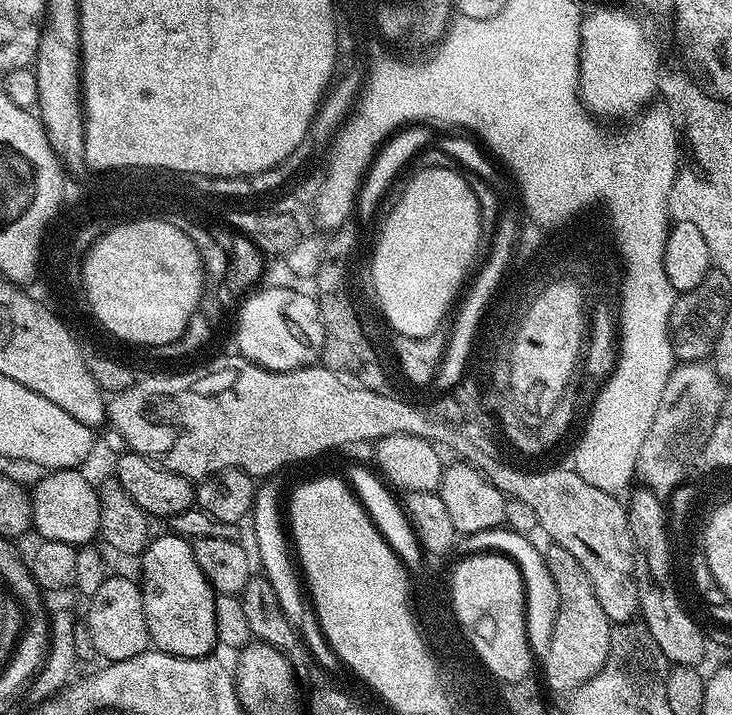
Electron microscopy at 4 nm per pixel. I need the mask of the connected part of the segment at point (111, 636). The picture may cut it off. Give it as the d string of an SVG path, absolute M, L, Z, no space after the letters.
M109 575L87 601L88 636L92 644L105 657L105 661L134 658L134 654L149 651L148 627L142 610L142 594L139 583L126 576Z

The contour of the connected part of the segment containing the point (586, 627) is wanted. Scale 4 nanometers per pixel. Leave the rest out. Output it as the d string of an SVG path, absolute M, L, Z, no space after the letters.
M556 549L547 555L550 578L558 590L558 614L552 622L548 653L542 658L542 680L556 692L571 694L600 672L610 650L610 634L614 627L602 610L602 602L589 591L588 580L572 557Z

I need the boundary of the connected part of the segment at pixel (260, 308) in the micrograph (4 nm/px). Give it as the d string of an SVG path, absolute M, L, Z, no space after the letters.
M261 287L241 303L236 316L236 344L239 355L260 368L268 368L272 372L292 372L296 368L307 368L315 365L325 351L323 320L319 314L319 306L312 296L296 293L292 289Z

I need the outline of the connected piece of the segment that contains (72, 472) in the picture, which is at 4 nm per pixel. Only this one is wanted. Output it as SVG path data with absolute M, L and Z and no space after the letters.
M58 468L44 474L31 489L32 528L40 540L66 542L88 546L97 539L100 531L100 495L97 485L91 484L76 468Z

